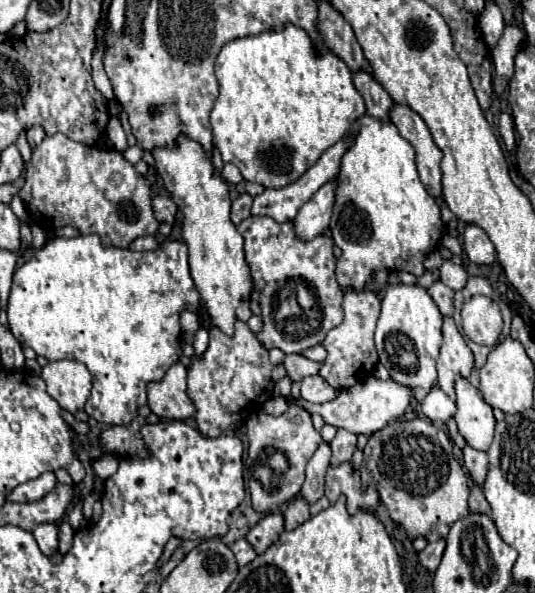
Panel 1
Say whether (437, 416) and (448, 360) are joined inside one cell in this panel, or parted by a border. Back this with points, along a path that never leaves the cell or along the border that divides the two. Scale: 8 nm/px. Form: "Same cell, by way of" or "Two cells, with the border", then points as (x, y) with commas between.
Two cells, with the border (437, 385), (452, 400), (455, 401)

